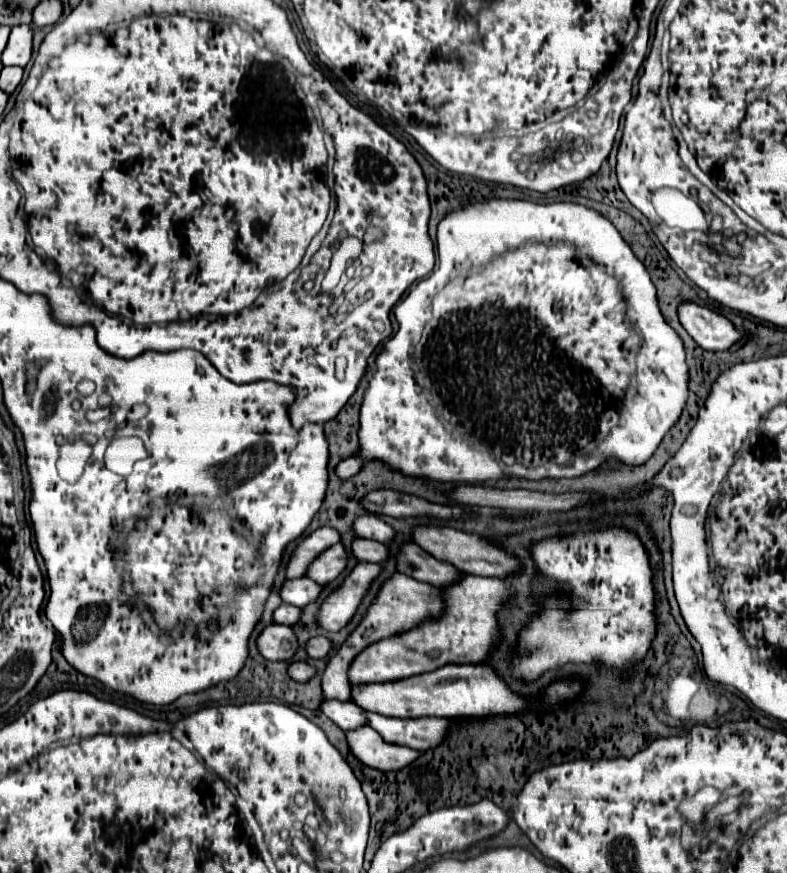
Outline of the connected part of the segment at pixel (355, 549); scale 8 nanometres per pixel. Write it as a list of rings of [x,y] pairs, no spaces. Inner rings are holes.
[[[356,538],[352,542],[352,554],[362,562],[376,562],[376,564],[386,562],[390,556],[390,552],[384,544],[376,542],[376,540],[366,540],[366,538]]]

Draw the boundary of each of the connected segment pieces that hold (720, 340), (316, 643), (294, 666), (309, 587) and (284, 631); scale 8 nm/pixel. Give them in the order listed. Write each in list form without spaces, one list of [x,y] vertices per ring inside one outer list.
[[[684,302],[678,308],[680,324],[704,350],[730,350],[732,344],[742,340],[742,332],[722,314],[702,308],[692,302]]]
[[[316,636],[306,644],[306,652],[310,658],[326,658],[330,650],[332,650],[332,642],[324,636]]]
[[[292,662],[288,674],[290,674],[296,682],[308,682],[308,680],[316,674],[316,668],[314,668],[312,664],[308,664],[308,662]]]
[[[298,578],[298,580],[286,580],[284,588],[282,588],[282,600],[286,604],[304,608],[312,602],[316,602],[316,598],[320,596],[320,592],[324,590],[322,584],[310,580],[310,578]]]
[[[272,624],[258,636],[258,650],[268,660],[290,660],[298,652],[298,638],[290,626]]]

